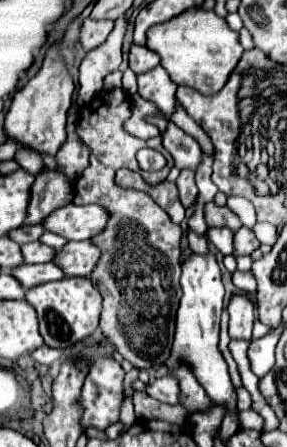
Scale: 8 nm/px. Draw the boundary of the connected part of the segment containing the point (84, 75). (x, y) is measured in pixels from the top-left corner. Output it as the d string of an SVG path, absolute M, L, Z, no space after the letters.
M119 16L115 20L115 28L109 34L109 40L103 46L97 46L95 50L89 50L89 60L85 60L79 66L79 94L77 104L85 106L85 102L91 102L95 94L103 90L103 80L107 74L115 72L121 64L121 42L123 34L127 30L127 18Z

